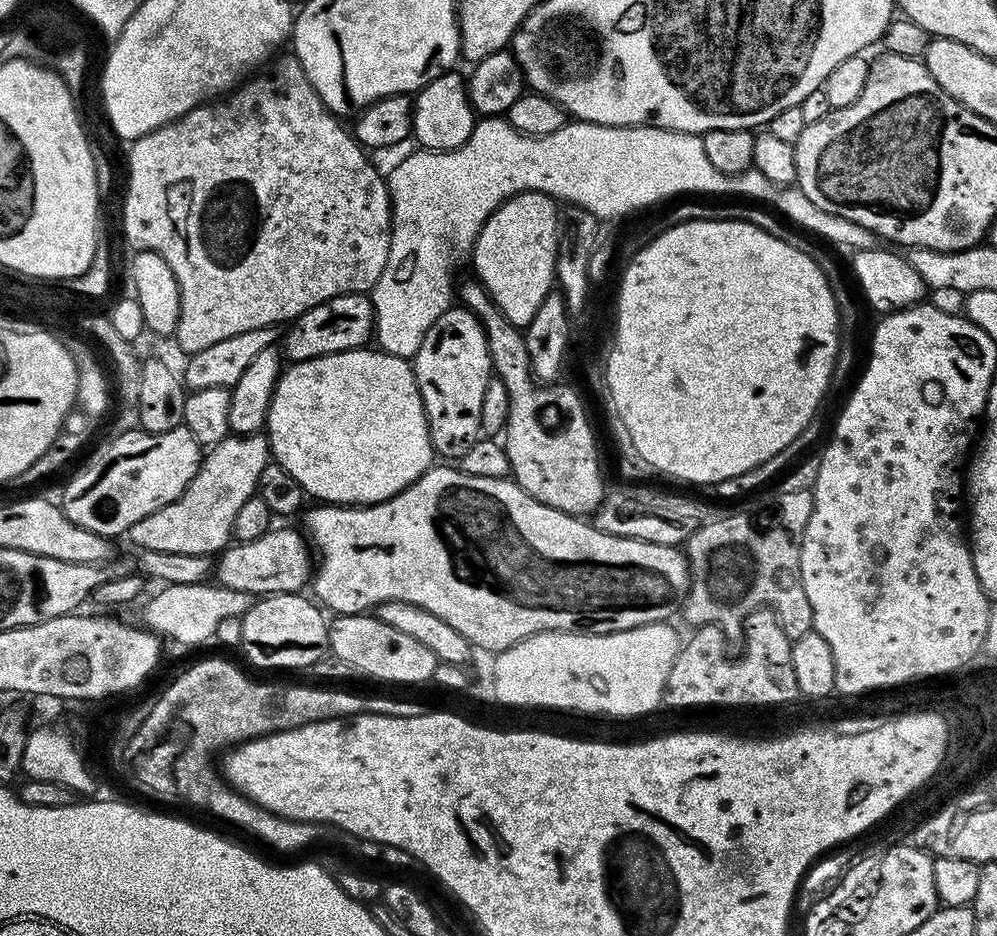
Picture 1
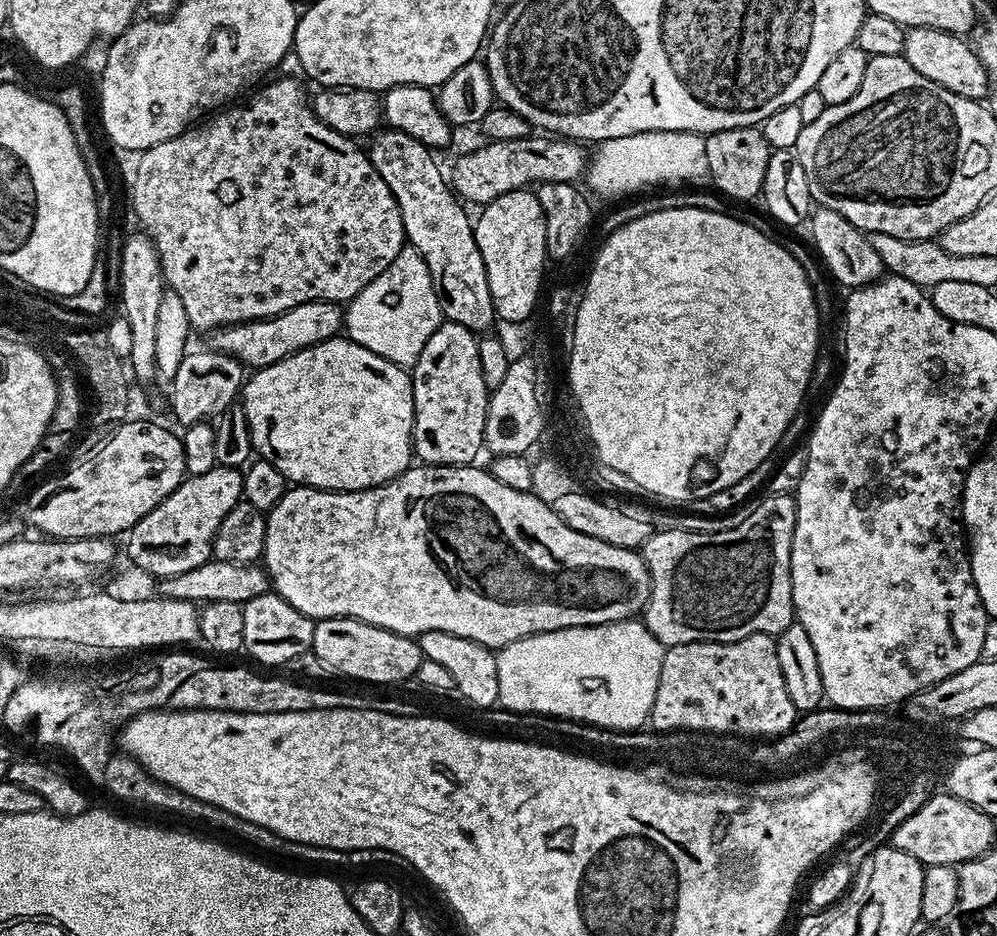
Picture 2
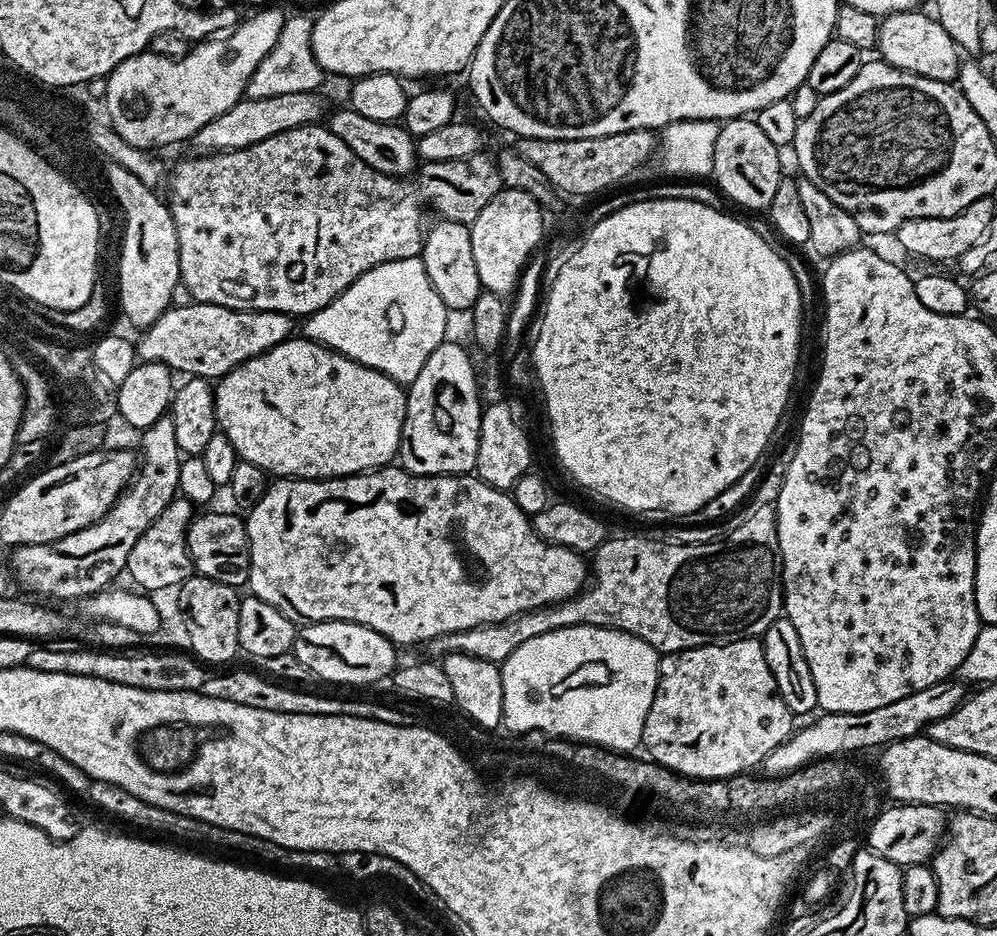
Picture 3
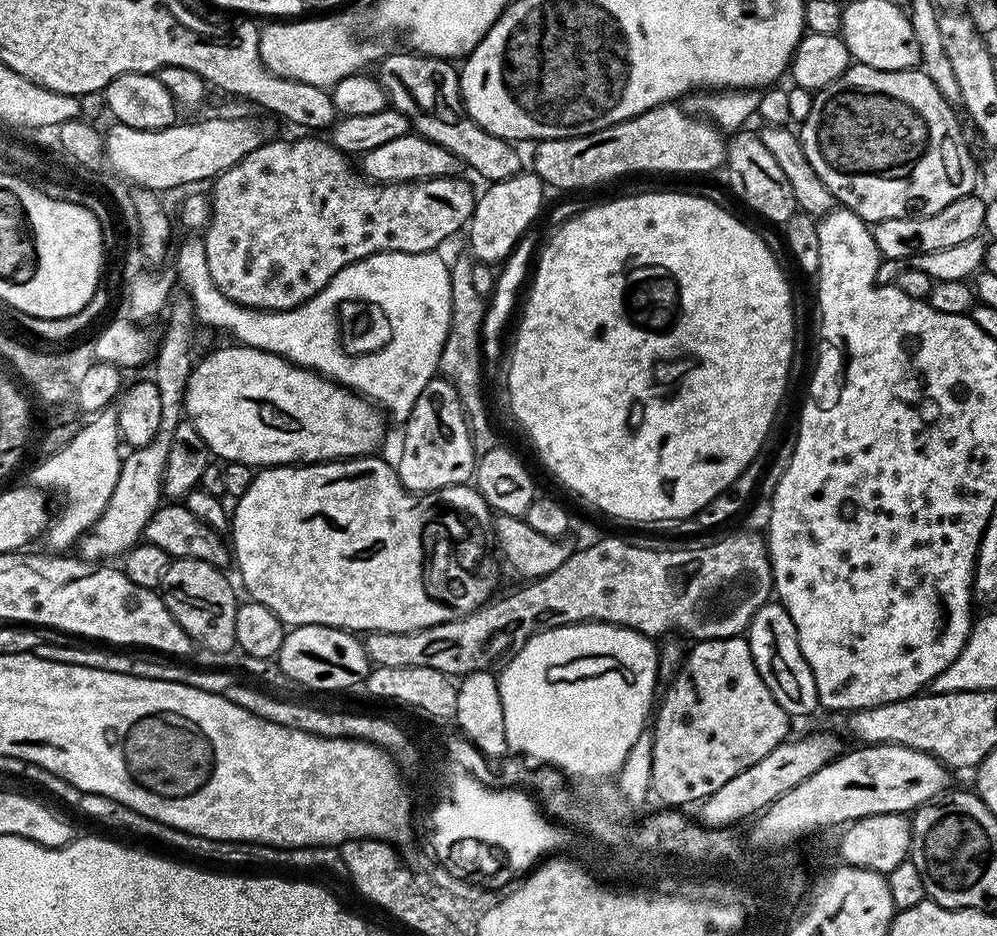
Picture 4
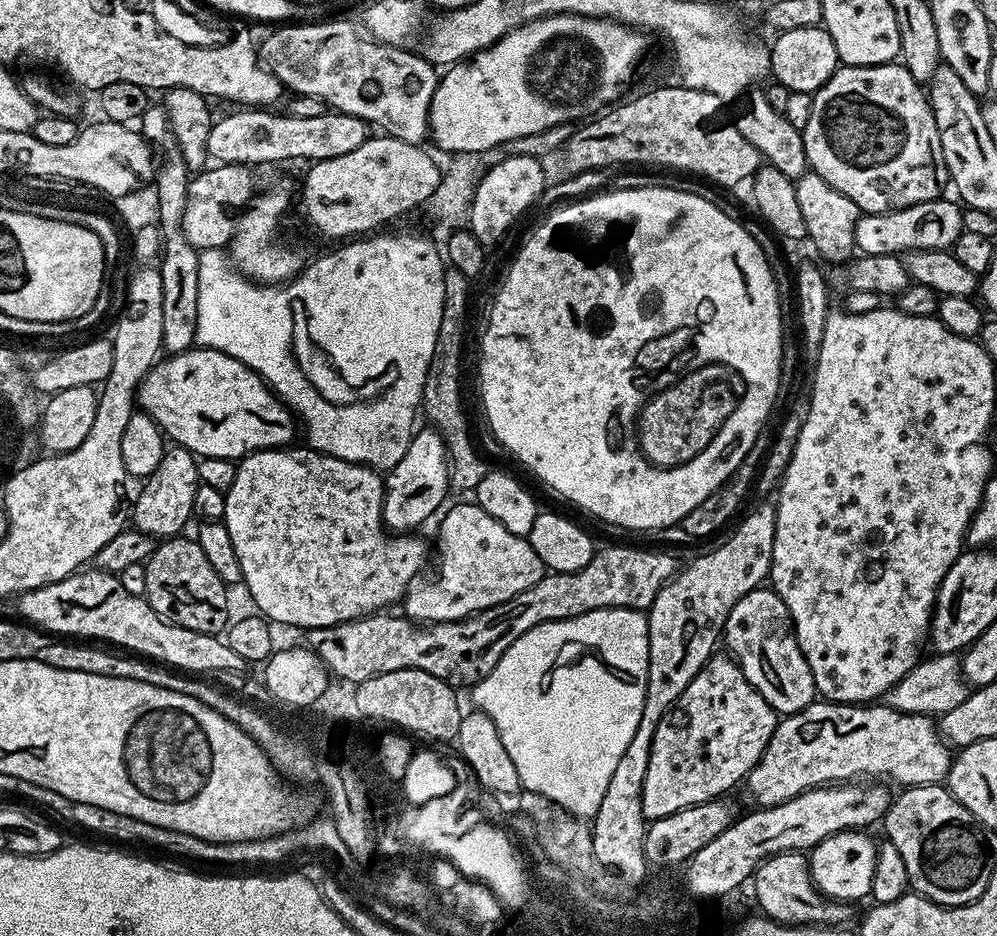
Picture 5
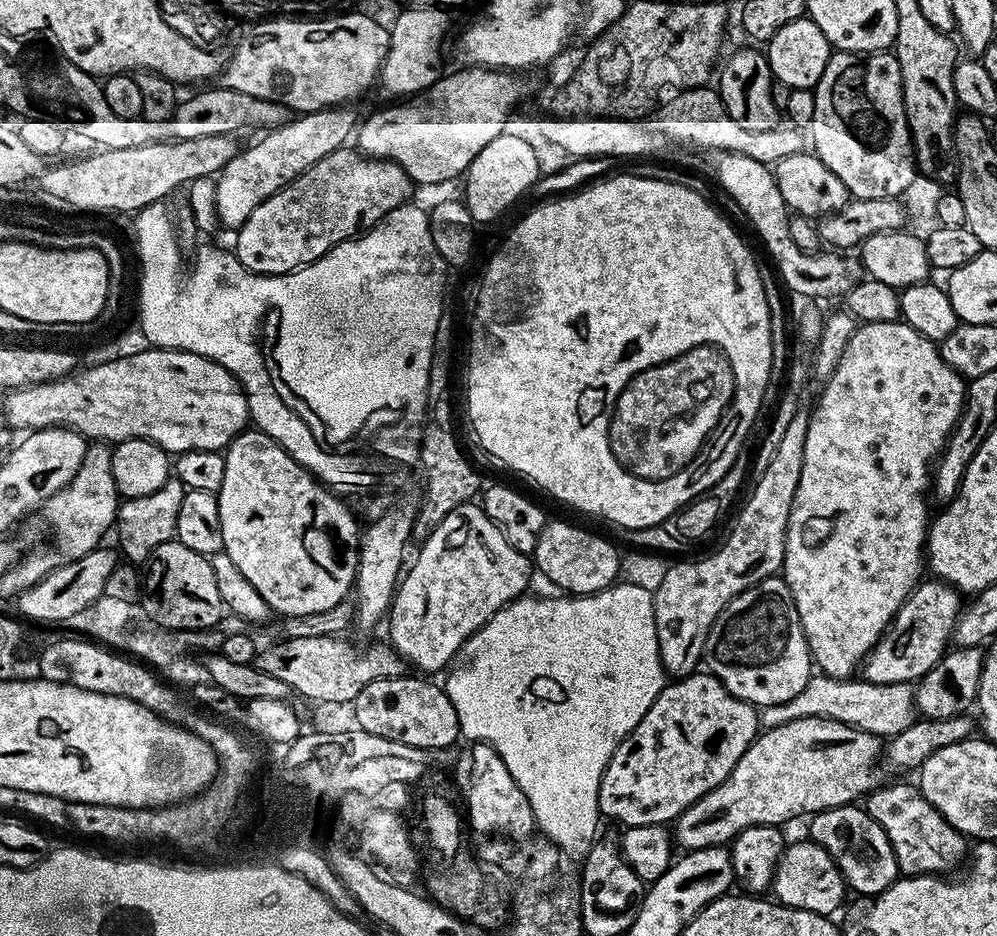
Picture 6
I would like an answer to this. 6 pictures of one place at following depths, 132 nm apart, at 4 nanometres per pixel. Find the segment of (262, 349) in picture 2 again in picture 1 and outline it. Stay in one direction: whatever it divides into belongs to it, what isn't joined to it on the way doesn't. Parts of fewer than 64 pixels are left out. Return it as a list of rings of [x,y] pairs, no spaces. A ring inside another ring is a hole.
[[[351,292],[350,294],[342,294],[338,298],[330,298],[326,302],[322,302],[318,306],[314,306],[310,310],[306,310],[305,312],[303,312],[301,316],[298,317],[298,319],[291,321],[291,323],[287,325],[286,331],[288,331],[288,333],[286,333],[285,336],[283,333],[282,336],[282,352],[283,355],[287,357],[287,359],[289,356],[290,358],[289,361],[292,362],[295,362],[297,360],[319,360],[323,357],[329,356],[330,354],[334,354],[335,352],[355,352],[357,350],[363,349],[365,345],[367,345],[364,343],[366,343],[367,340],[371,341],[374,336],[374,317],[372,314],[372,297],[371,295],[365,294],[363,292]]]

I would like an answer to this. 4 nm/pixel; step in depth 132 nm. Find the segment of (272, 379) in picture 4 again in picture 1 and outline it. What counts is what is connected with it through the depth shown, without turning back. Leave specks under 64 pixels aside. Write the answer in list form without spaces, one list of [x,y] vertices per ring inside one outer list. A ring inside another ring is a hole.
[[[383,350],[368,352],[335,352],[319,360],[297,360],[291,366],[285,367],[278,378],[276,388],[272,391],[272,401],[268,407],[268,423],[266,435],[271,455],[275,463],[281,464],[303,486],[309,497],[317,496],[317,501],[337,506],[367,506],[380,504],[390,496],[396,496],[403,488],[417,480],[421,472],[427,472],[430,467],[430,441],[428,438],[428,419],[426,410],[420,402],[420,391],[414,383],[414,372],[411,367],[404,368],[405,361],[400,358],[390,358]]]

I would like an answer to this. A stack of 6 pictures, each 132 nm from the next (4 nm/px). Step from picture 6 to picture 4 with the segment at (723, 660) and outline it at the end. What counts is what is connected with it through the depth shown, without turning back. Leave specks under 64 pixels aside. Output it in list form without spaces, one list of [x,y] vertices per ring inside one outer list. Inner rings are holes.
[[[779,602],[763,604],[748,624],[746,639],[758,672],[774,694],[778,706],[787,710],[789,717],[808,716],[817,711],[820,699],[816,693],[814,674],[800,649],[798,634],[790,614]]]

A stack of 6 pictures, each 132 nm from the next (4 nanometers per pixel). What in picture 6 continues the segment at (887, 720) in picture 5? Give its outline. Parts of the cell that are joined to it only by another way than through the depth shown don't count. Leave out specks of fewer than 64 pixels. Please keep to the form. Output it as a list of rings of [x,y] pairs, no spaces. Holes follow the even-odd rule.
[[[811,716],[798,718],[773,728],[765,727],[756,739],[738,758],[738,766],[730,770],[726,782],[714,786],[698,802],[690,805],[674,821],[674,840],[681,849],[693,852],[703,848],[719,848],[727,845],[739,832],[750,826],[774,824],[784,826],[795,816],[811,817],[827,808],[837,808],[867,797],[869,792],[881,787],[880,768],[876,763],[882,760],[882,740],[873,732],[863,732],[837,720]]]

